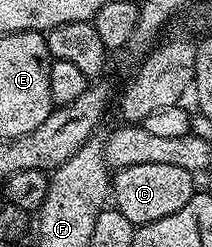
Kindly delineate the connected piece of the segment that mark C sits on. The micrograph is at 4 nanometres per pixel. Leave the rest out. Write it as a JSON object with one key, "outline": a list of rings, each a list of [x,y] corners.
{"outline":[[[139,163],[137,167],[124,167],[112,177],[112,201],[120,215],[128,218],[135,227],[156,223],[156,219],[180,211],[196,192],[194,174],[172,163]]]}

